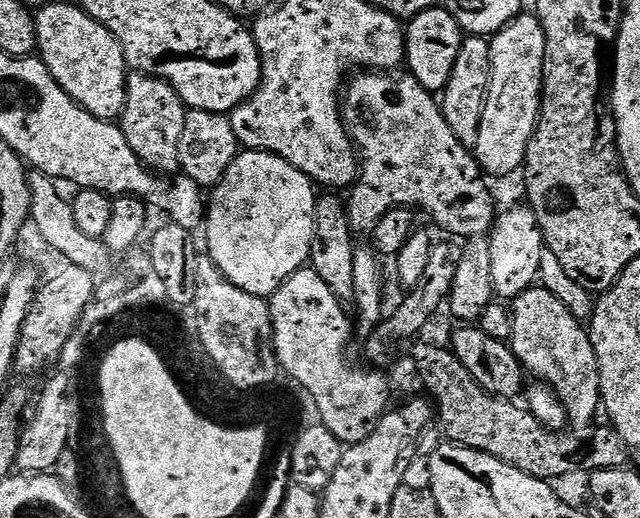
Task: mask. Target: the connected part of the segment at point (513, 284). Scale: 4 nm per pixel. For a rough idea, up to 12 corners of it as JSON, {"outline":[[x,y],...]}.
{"outline":[[528,204],[488,234],[491,283],[512,302],[539,281],[545,237]]}

